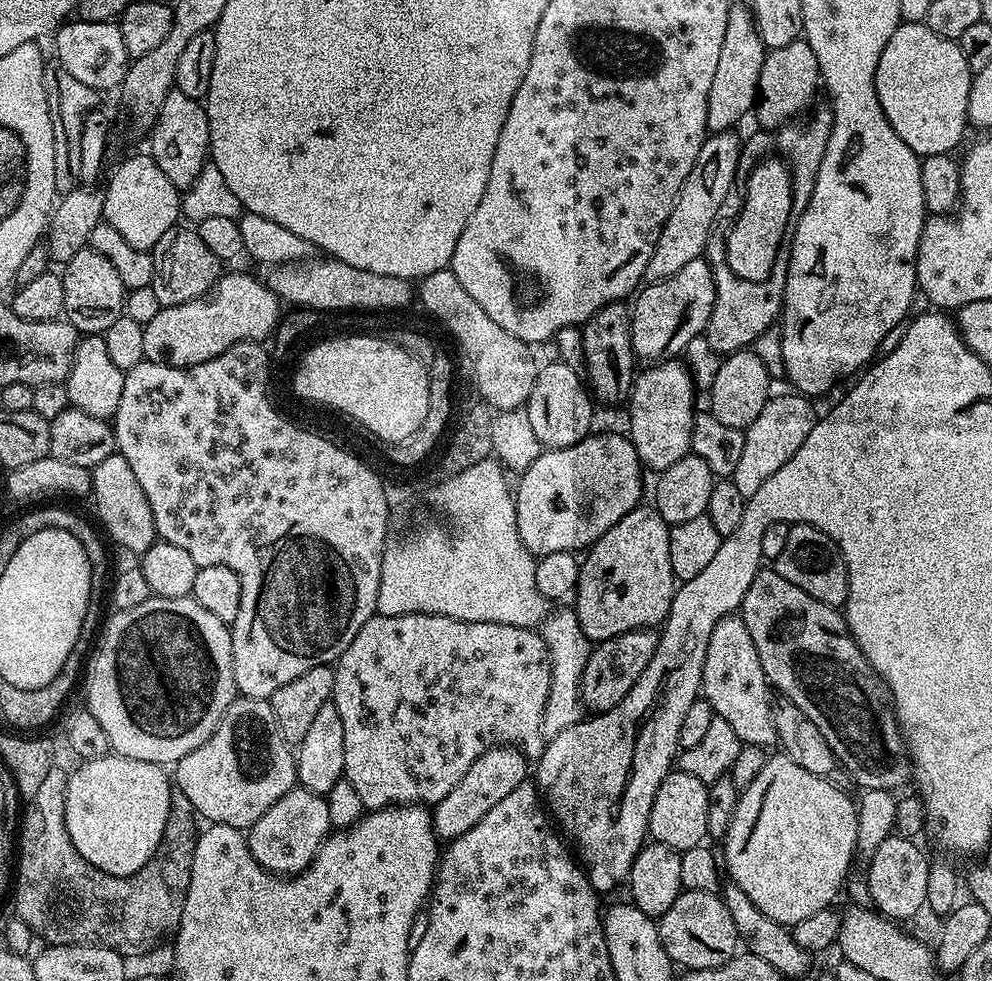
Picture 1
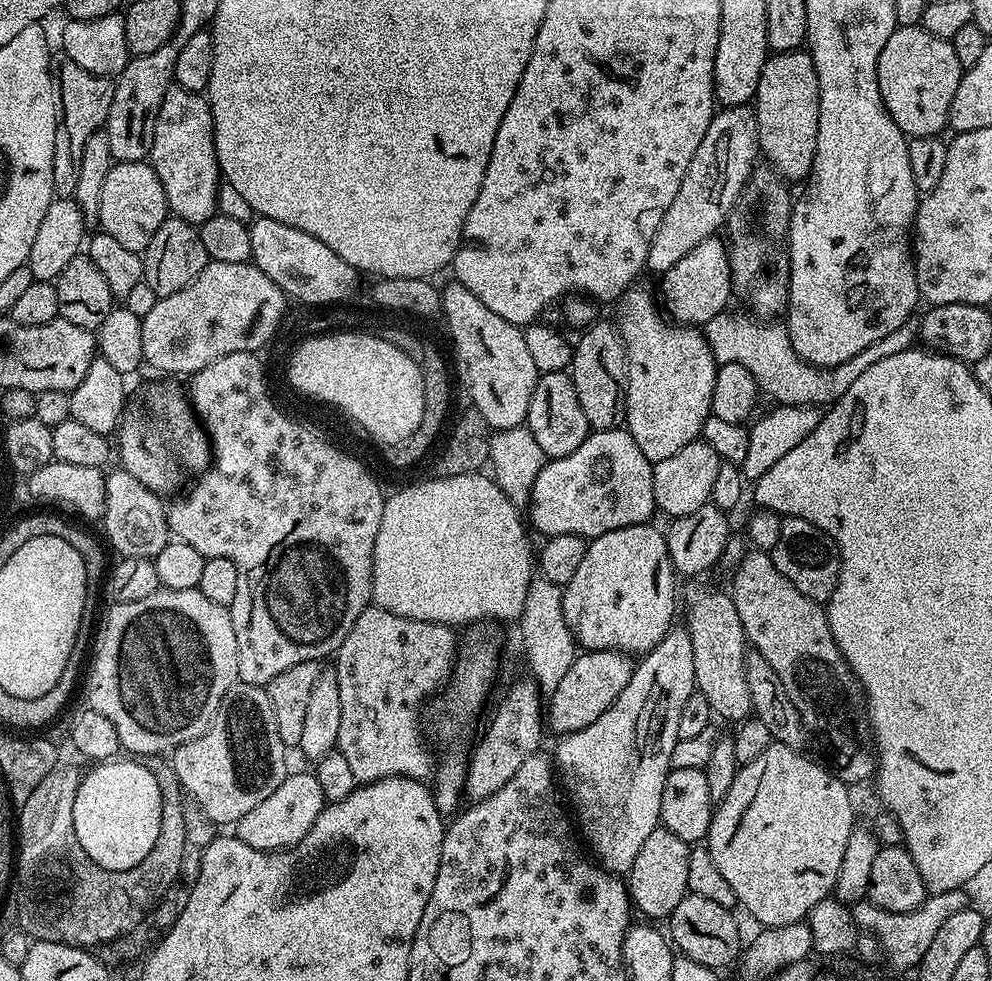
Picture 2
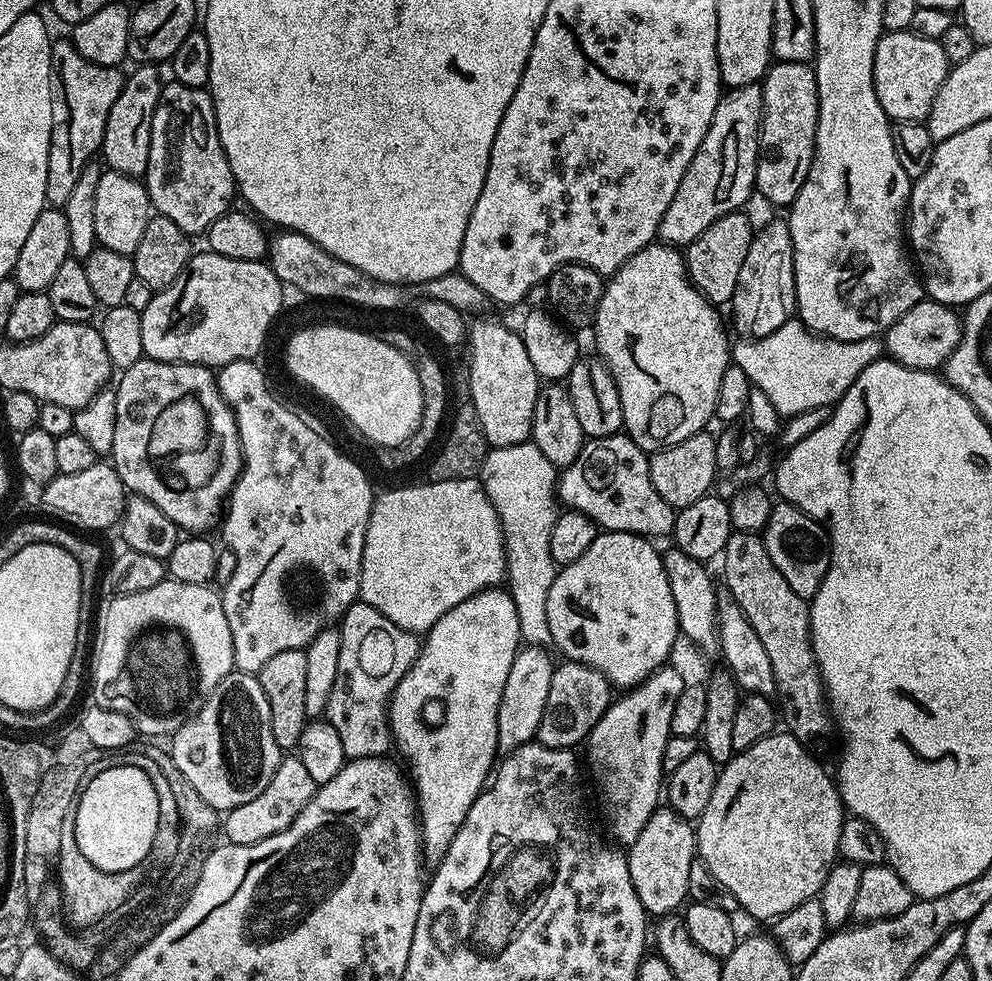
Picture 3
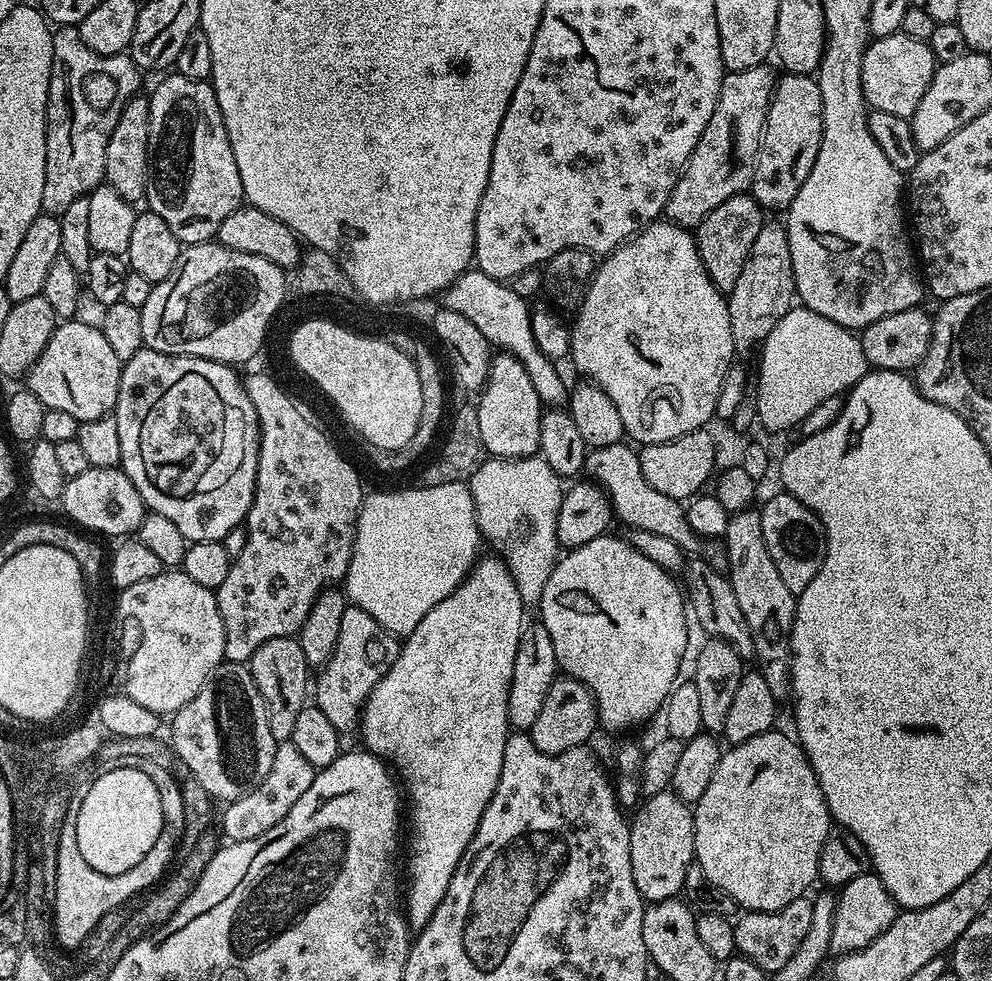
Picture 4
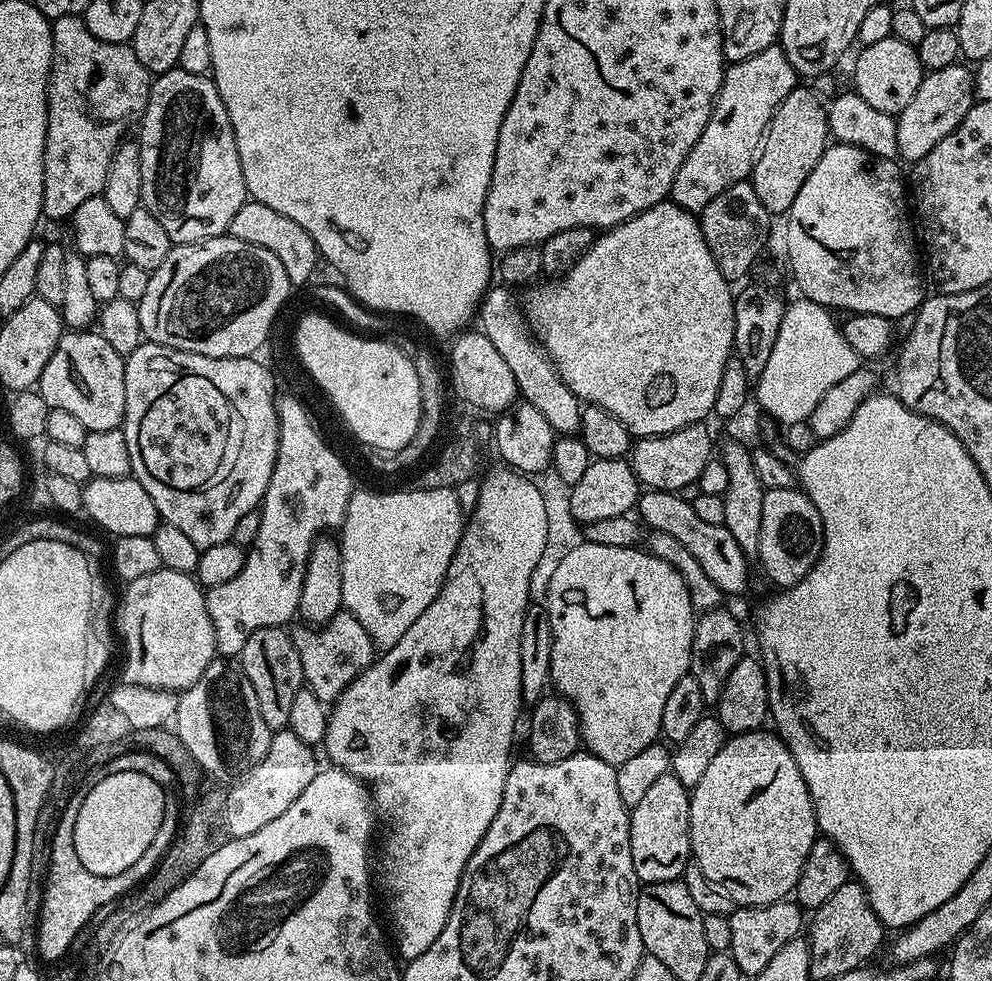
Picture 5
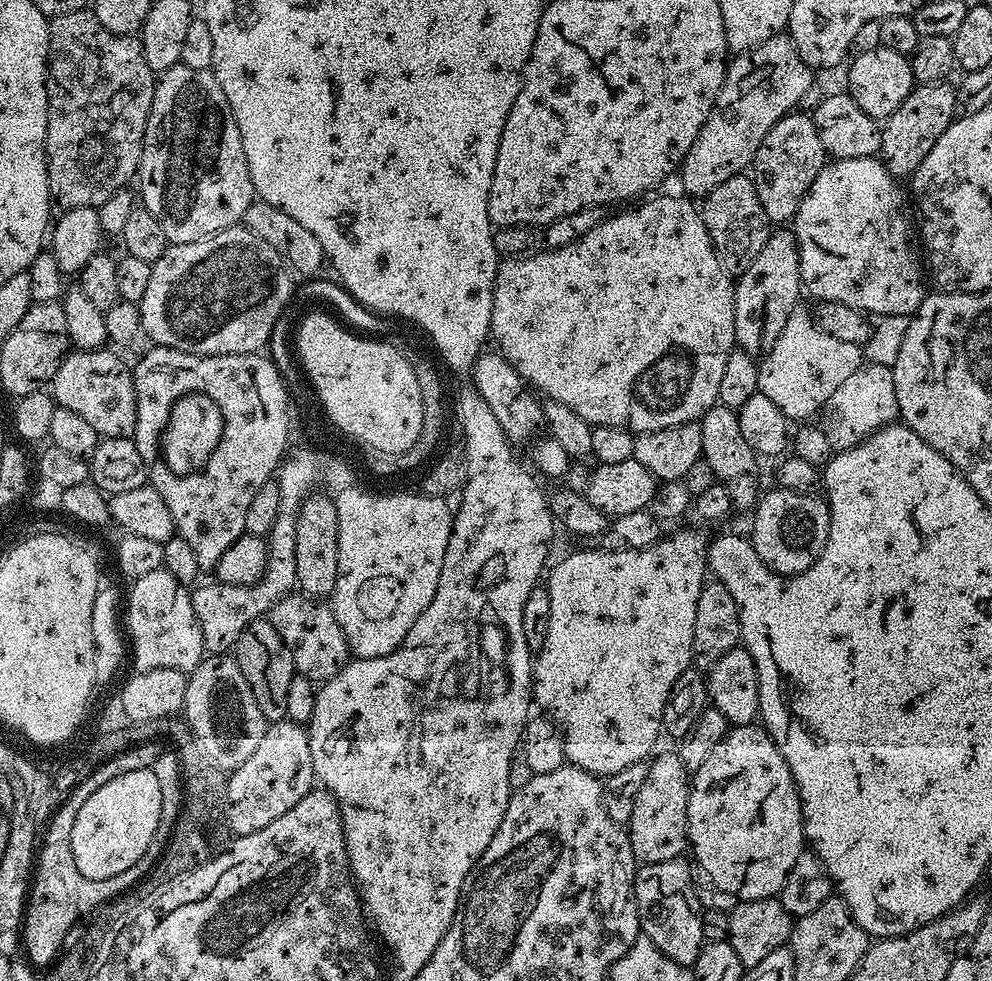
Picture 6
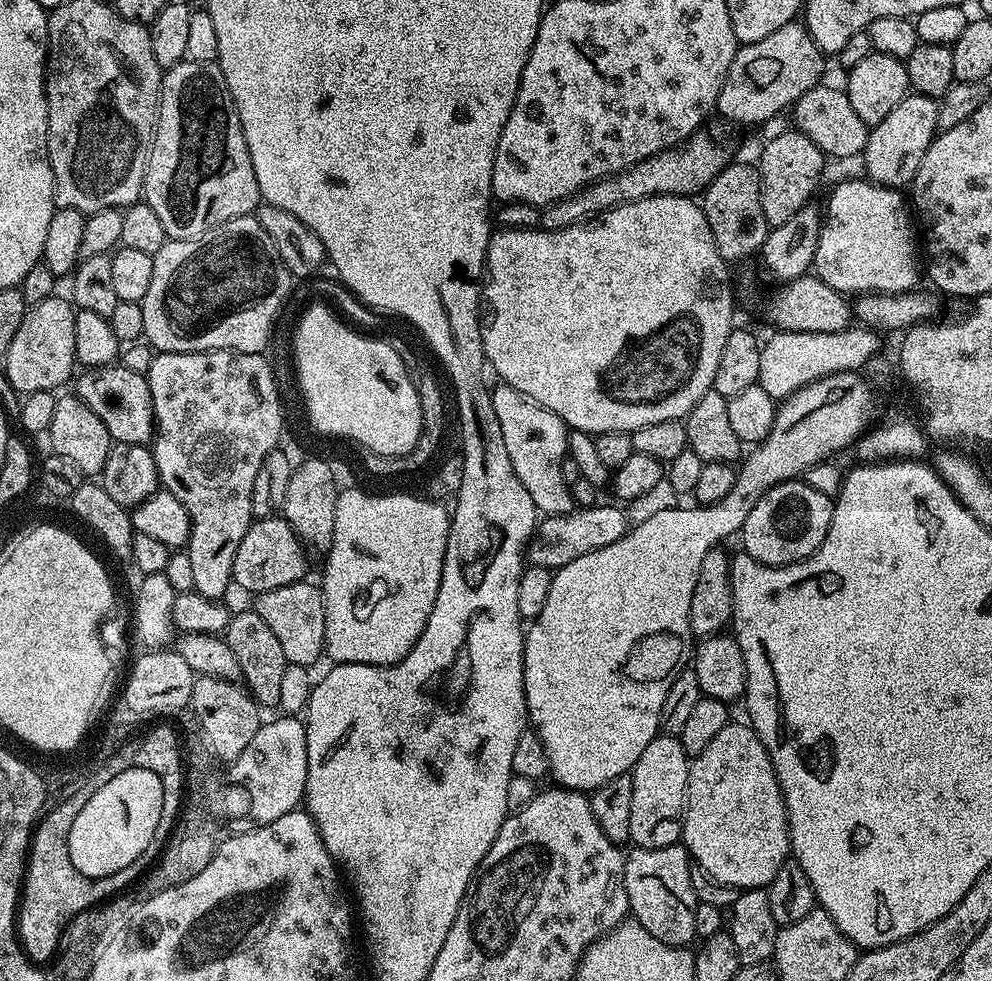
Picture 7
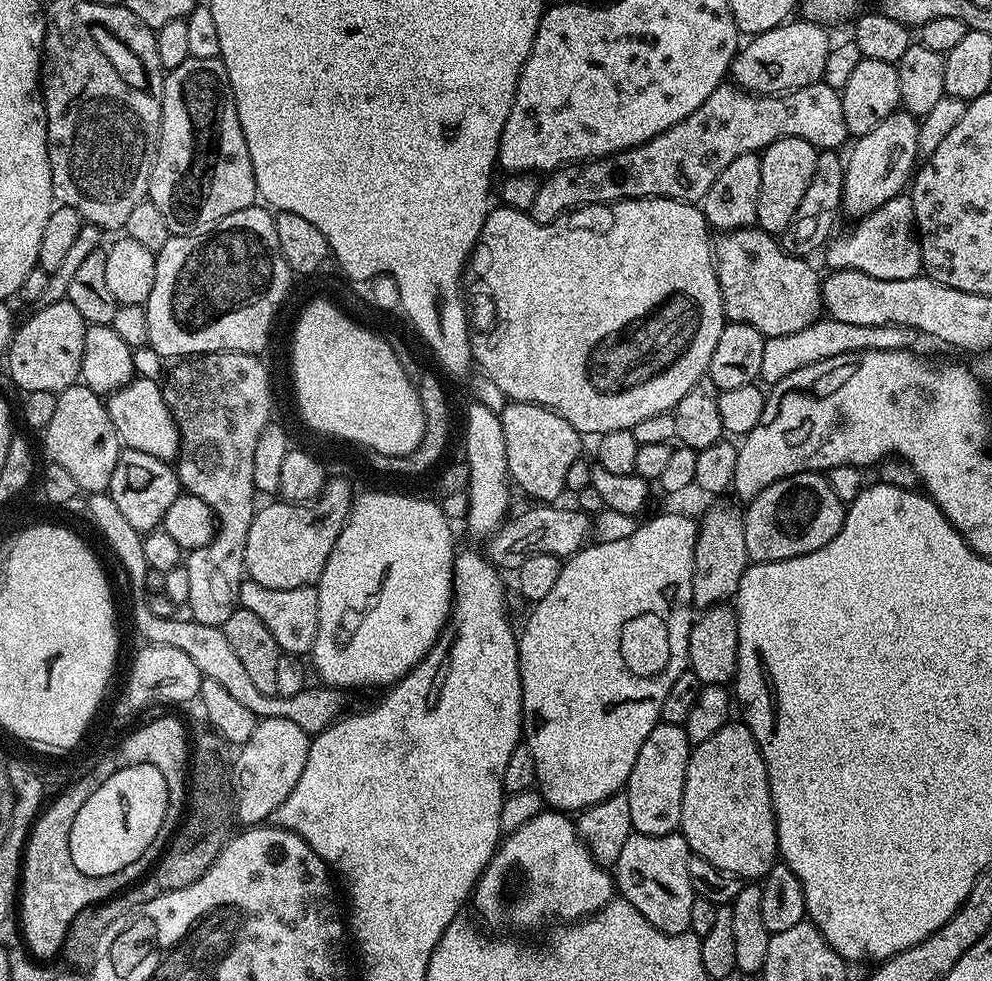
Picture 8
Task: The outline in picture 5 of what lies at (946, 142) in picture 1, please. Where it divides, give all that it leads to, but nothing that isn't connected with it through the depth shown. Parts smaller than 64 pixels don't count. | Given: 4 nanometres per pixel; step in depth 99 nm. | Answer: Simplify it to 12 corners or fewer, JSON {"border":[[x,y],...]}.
{"border":[[887,36],[863,46],[851,87],[896,116],[926,69],[916,45]]}

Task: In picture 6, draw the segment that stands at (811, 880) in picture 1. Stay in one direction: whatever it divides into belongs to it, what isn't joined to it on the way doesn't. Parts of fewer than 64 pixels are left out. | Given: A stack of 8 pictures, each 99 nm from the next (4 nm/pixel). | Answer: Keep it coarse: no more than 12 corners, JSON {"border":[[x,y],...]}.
{"border":[[737,724],[691,773],[711,887],[779,897],[806,850],[790,766]]}

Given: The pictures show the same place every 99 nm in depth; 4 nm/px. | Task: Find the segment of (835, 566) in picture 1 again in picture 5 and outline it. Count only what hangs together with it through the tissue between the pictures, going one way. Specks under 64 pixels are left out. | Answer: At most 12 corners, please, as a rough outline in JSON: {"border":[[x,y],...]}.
{"border":[[793,486],[762,498],[758,561],[793,588],[824,545],[822,518]]}

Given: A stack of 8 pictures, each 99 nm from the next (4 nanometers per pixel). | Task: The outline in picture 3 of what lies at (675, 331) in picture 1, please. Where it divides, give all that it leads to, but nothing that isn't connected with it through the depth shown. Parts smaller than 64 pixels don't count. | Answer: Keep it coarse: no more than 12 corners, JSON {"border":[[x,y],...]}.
{"border":[[747,211],[687,245],[692,285],[727,305],[754,233]]}

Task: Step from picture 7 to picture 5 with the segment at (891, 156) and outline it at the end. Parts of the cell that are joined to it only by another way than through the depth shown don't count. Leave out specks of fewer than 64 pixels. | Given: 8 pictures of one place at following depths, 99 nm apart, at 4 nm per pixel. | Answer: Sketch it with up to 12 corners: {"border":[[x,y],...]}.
{"border":[[973,69],[925,75],[896,116],[898,157],[926,158],[976,100]]}

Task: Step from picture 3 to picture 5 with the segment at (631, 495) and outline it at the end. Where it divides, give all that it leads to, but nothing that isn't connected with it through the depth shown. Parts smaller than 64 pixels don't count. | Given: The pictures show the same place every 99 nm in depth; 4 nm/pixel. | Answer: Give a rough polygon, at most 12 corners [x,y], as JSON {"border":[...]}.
{"border":[[645,491],[639,519],[678,538],[721,593],[747,586],[723,523],[675,492]]}

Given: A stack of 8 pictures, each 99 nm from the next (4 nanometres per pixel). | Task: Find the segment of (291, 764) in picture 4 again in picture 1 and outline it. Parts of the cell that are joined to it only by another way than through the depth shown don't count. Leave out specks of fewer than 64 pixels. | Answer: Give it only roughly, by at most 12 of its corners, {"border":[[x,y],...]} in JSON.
{"border":[[291,788],[247,829],[266,872],[309,868],[333,831],[327,799]]}

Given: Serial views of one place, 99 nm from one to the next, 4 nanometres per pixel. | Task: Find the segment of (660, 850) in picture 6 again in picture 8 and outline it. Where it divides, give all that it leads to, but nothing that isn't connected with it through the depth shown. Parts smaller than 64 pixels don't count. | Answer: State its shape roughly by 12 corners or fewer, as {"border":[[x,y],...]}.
{"border":[[650,730],[626,785],[633,832],[679,829],[693,747]]}

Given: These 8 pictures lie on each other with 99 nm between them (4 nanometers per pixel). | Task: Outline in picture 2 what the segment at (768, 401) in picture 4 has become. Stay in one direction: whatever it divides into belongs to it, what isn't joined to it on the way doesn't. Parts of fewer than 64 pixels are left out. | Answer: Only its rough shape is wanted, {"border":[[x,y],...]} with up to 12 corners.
{"border":[[920,320],[833,368],[807,364],[780,322],[702,325],[717,365],[741,364],[780,406],[748,437],[757,480],[874,362],[913,347]]}

